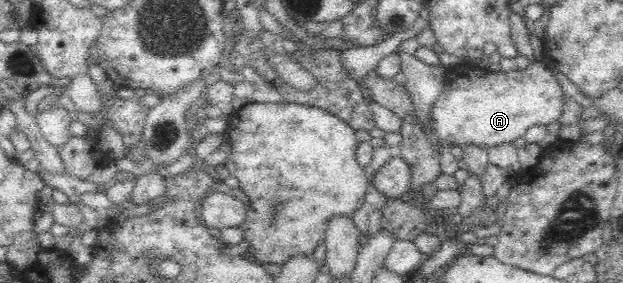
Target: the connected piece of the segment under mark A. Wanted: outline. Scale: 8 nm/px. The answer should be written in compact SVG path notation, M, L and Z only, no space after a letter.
M450 61L438 101L432 108L434 130L444 145L466 143L482 148L496 145L522 144L528 129L547 127L559 121L570 97L543 62L536 62L524 71L490 73L466 62Z

